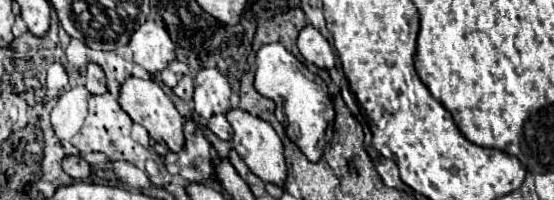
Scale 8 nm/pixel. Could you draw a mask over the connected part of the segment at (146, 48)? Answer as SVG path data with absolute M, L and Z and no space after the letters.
M148 19L130 37L128 47L134 53L134 63L142 65L148 73L158 75L170 61L176 59L174 43L166 31L166 26Z

